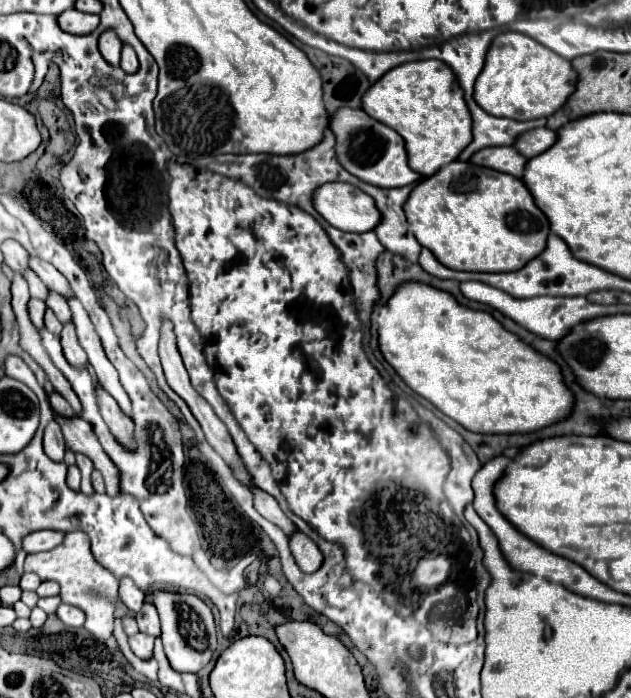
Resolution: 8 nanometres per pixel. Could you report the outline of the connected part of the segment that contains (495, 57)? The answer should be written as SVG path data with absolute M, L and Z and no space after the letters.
M503 32L493 40L487 52L485 68L475 82L475 100L485 112L493 116L535 120L557 112L575 92L575 86L577 72L569 60L525 34Z

